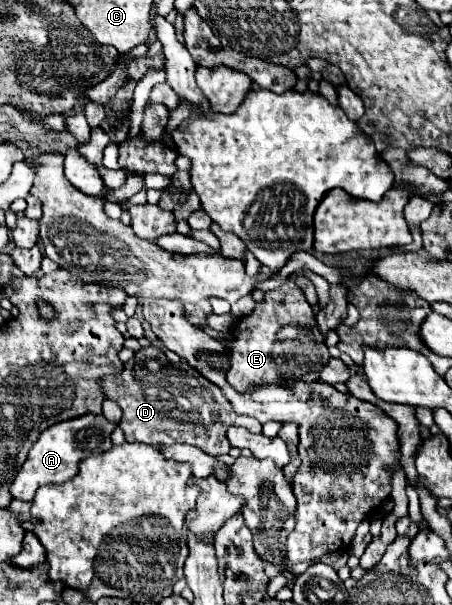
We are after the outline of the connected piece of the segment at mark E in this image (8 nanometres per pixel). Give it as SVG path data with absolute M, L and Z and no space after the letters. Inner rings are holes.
M289 278L285 282L283 288L277 290L269 290L265 292L261 302L255 302L255 310L249 316L243 316L237 326L235 326L235 344L231 346L231 370L227 372L227 382L239 392L239 394L247 394L249 390L257 388L257 386L269 386L269 384L283 384L283 386L291 386L299 380L305 382L317 382L319 380L319 372L323 370L323 366L329 360L329 350L325 346L325 337L317 330L315 324L315 312L309 306L309 302L305 300L305 296L297 290L295 278ZM285 328L291 330L305 330L311 338L281 338L277 332L285 332Z

